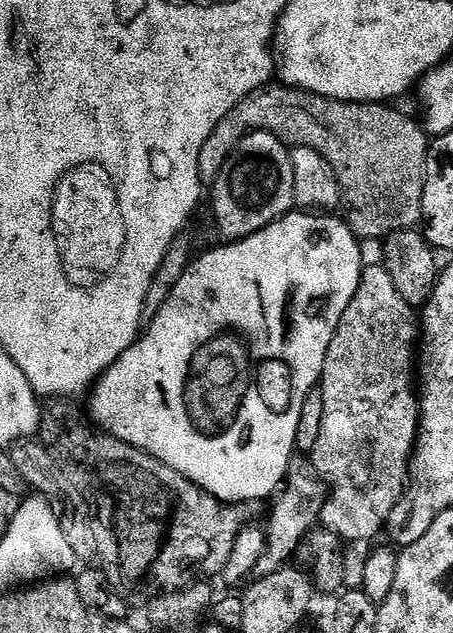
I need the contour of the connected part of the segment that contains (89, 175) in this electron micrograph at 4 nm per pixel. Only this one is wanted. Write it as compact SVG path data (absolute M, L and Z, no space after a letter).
M76 165L63 171L53 192L53 234L63 265L63 279L77 290L100 288L125 246L125 224L111 175L102 165Z

